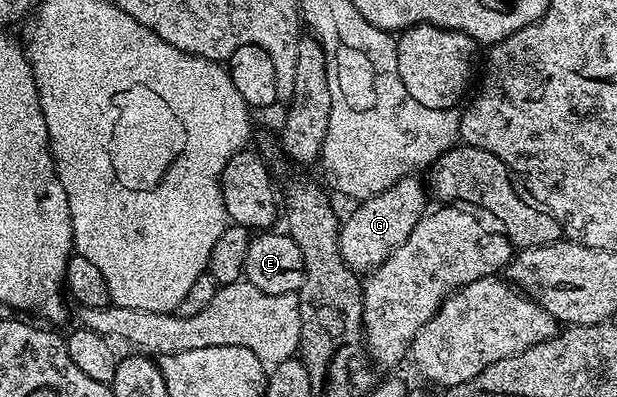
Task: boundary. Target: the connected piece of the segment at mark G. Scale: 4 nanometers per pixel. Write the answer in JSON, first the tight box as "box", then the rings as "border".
{"box":[338,175,428,275],"border":[[[411,175],[400,179],[392,187],[388,187],[384,191],[375,193],[366,201],[355,204],[354,210],[341,222],[338,231],[338,242],[340,243],[340,255],[344,259],[344,263],[348,263],[348,267],[353,269],[359,275],[369,274],[380,263],[384,263],[384,259],[388,257],[391,251],[396,247],[400,247],[400,243],[404,243],[404,239],[408,239],[408,235],[412,235],[412,227],[427,212],[426,193],[428,197],[428,189],[418,182],[417,176]]]}

